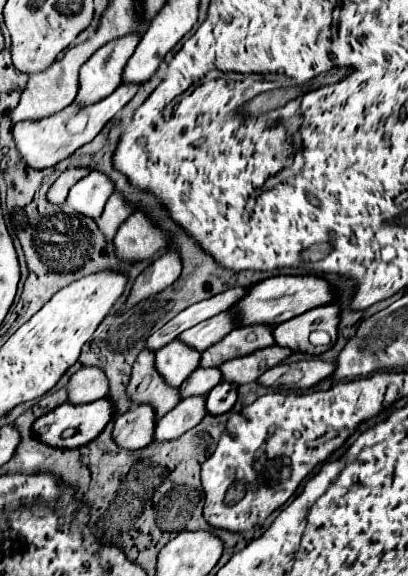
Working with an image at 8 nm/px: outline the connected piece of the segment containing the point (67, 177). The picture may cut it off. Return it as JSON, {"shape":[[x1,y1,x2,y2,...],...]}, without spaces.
{"shape":[[66,169,54,183,52,187,48,189,48,201,52,205,62,205,66,201,66,195,68,195,68,189,80,181,80,177,88,175,88,169]]}

